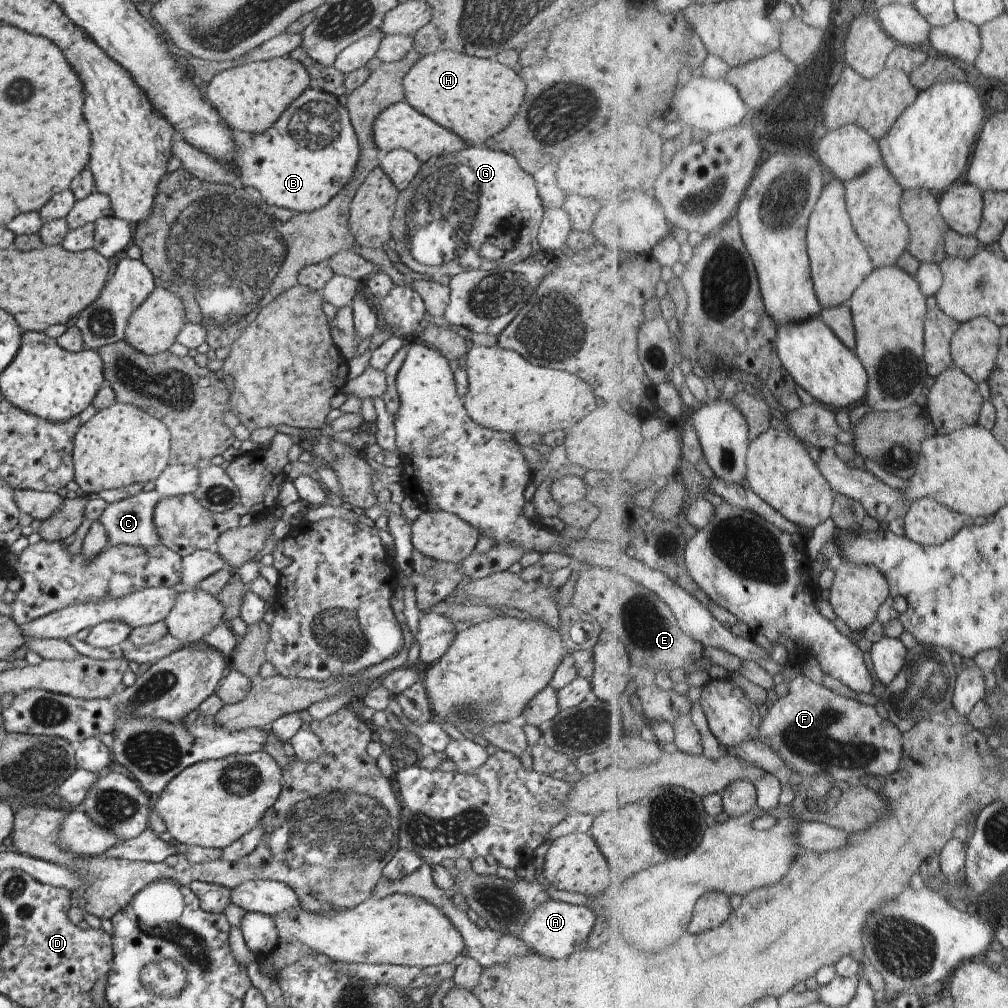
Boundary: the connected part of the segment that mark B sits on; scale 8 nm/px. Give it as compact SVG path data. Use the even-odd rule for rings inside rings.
M308 86L292 101L284 114L266 132L250 133L234 130L236 166L244 187L256 188L271 209L282 206L299 213L324 208L352 180L360 160L360 144L349 118L349 112L334 95Z

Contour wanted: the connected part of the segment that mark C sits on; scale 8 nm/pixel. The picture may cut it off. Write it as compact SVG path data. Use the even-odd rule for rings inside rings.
M152 489L109 504L99 522L106 530L110 546L160 545L160 536L154 526L154 508L160 500L158 492Z

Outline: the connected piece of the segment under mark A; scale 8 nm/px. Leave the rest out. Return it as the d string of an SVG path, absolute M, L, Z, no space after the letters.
M548 900L540 904L522 928L521 939L529 949L550 959L568 958L572 953L581 951L598 939L596 916L587 905L574 905L558 900Z

